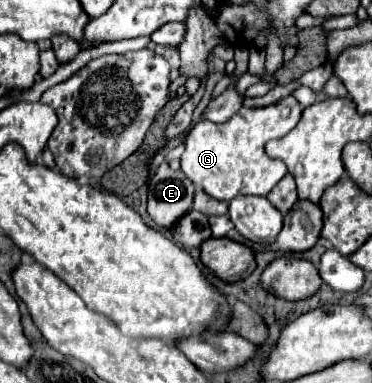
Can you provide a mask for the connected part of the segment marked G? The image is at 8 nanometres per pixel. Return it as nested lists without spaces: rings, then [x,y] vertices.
[[[285,97],[267,107],[241,107],[225,123],[199,121],[185,137],[181,171],[207,195],[219,201],[231,201],[237,195],[267,195],[287,173],[279,159],[265,155],[265,143],[287,135],[301,119],[301,105],[295,97]]]

